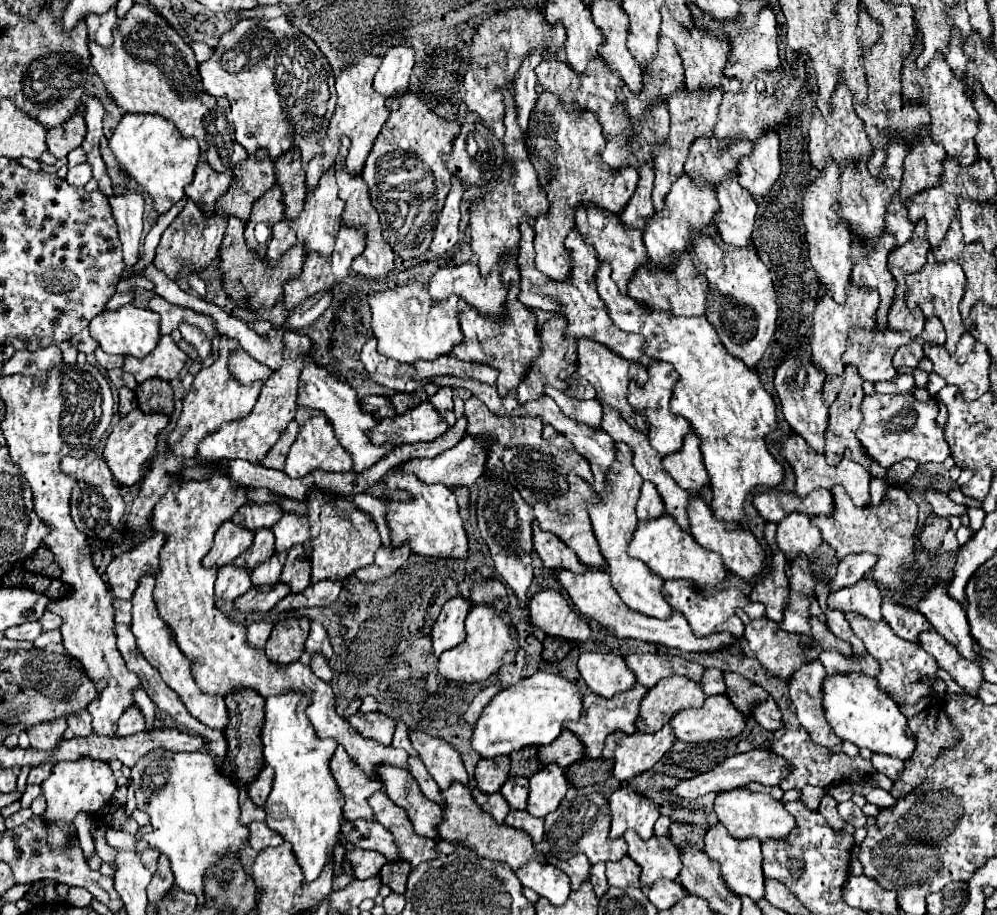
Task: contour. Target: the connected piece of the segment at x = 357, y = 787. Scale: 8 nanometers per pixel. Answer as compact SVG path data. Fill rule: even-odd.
M342 745L336 747L330 759L330 771L346 799L344 819L372 819L372 809L366 803L366 799L374 791L382 789L382 783L362 775L358 765L346 755Z

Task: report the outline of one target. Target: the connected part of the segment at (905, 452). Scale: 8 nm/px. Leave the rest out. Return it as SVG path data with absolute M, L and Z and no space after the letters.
M866 395L862 401L862 427L858 429L858 439L866 451L880 463L880 467L890 467L902 459L914 459L918 463L942 463L950 457L950 447L946 443L944 431L936 423L938 403L936 401L916 401L914 395Z

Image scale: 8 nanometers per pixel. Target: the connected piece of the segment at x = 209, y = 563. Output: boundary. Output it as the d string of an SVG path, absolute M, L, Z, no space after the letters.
M226 521L214 537L214 545L208 555L202 559L204 567L224 567L232 563L238 555L250 549L254 533L248 533L242 527L234 527L232 521Z

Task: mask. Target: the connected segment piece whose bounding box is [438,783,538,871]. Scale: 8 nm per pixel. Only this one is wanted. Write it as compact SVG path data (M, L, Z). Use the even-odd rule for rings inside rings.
M452 783L450 789L442 791L444 799L446 799L446 809L444 809L444 821L438 827L440 831L440 839L452 841L452 843L464 843L468 849L472 849L474 853L486 857L486 859L494 859L498 863L506 863L512 871L524 867L528 861L538 859L534 843L530 839L530 835L526 835L520 829L508 827L508 825L498 825L490 813L482 811L472 795L470 789L464 787L462 783Z

